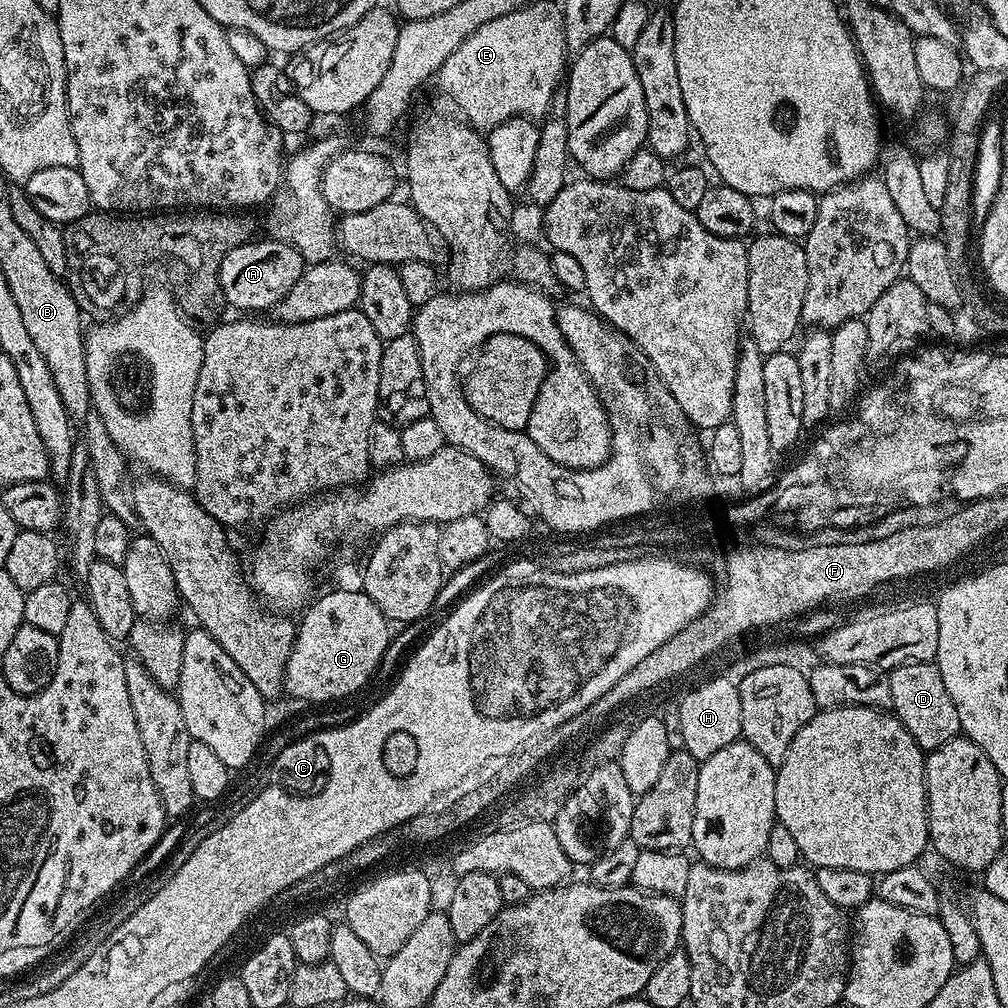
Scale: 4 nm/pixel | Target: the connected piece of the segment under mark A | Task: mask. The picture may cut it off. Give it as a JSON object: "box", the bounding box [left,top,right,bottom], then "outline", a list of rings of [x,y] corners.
{"box":[220,238,305,314],"outline":[[[253,238],[247,244],[238,246],[222,258],[220,267],[220,289],[225,305],[229,309],[241,308],[244,314],[266,313],[276,307],[286,294],[290,293],[305,270],[304,255],[284,240]]]}

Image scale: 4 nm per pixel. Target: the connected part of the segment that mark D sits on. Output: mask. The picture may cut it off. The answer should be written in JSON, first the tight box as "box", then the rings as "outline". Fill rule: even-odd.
{"box":[887,660,961,754],"outline":[[[913,660],[899,664],[887,673],[887,677],[890,682],[891,711],[902,722],[902,726],[906,726],[910,738],[918,742],[925,754],[961,735],[958,710],[954,710],[954,698],[950,698],[946,682],[942,682],[942,674],[936,669],[935,663]]]}

